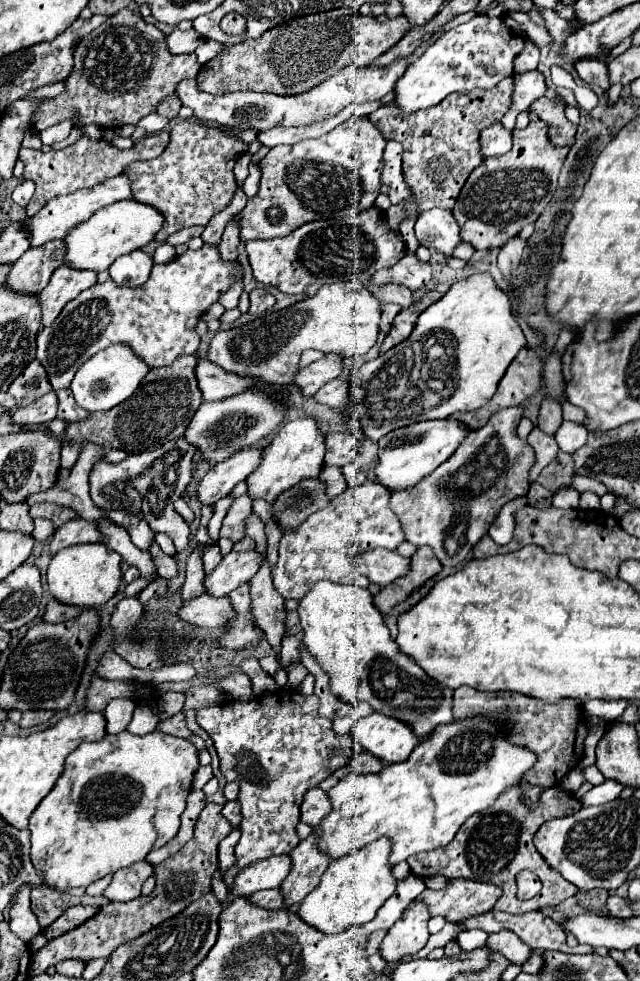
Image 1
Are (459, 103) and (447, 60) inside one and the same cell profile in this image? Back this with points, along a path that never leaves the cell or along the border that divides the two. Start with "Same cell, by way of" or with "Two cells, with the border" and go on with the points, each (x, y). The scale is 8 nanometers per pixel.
Two cells, with the border (406, 115), (436, 107), (447, 96), (455, 92), (466, 93), (474, 89), (494, 88), (501, 80), (509, 77)

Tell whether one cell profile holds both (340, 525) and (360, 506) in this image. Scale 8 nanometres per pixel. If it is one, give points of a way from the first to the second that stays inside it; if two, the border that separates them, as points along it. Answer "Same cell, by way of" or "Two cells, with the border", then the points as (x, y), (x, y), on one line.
Same cell, by way of (348, 514)

